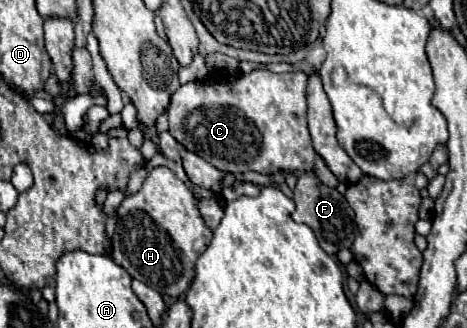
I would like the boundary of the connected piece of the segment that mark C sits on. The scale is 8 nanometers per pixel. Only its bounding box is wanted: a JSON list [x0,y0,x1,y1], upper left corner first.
[169,70,315,174]

